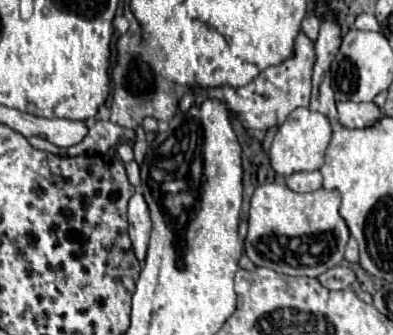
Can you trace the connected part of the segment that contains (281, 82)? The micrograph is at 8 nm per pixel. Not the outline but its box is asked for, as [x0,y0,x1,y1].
[196,33,316,141]

